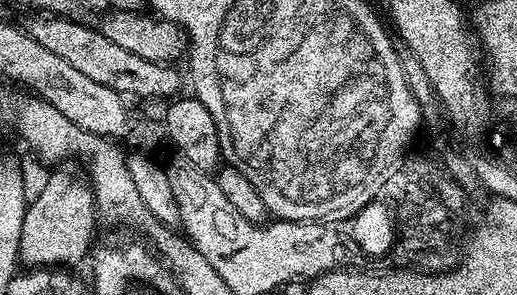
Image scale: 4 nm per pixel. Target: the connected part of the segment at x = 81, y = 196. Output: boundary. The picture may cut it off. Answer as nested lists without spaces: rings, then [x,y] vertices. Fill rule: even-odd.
[[[61,170],[50,171],[46,188],[39,190],[39,198],[28,201],[25,209],[17,254],[20,263],[29,268],[73,266],[69,264],[79,263],[85,255],[86,259],[94,247],[93,222],[98,215],[93,190],[80,175],[57,171]]]

